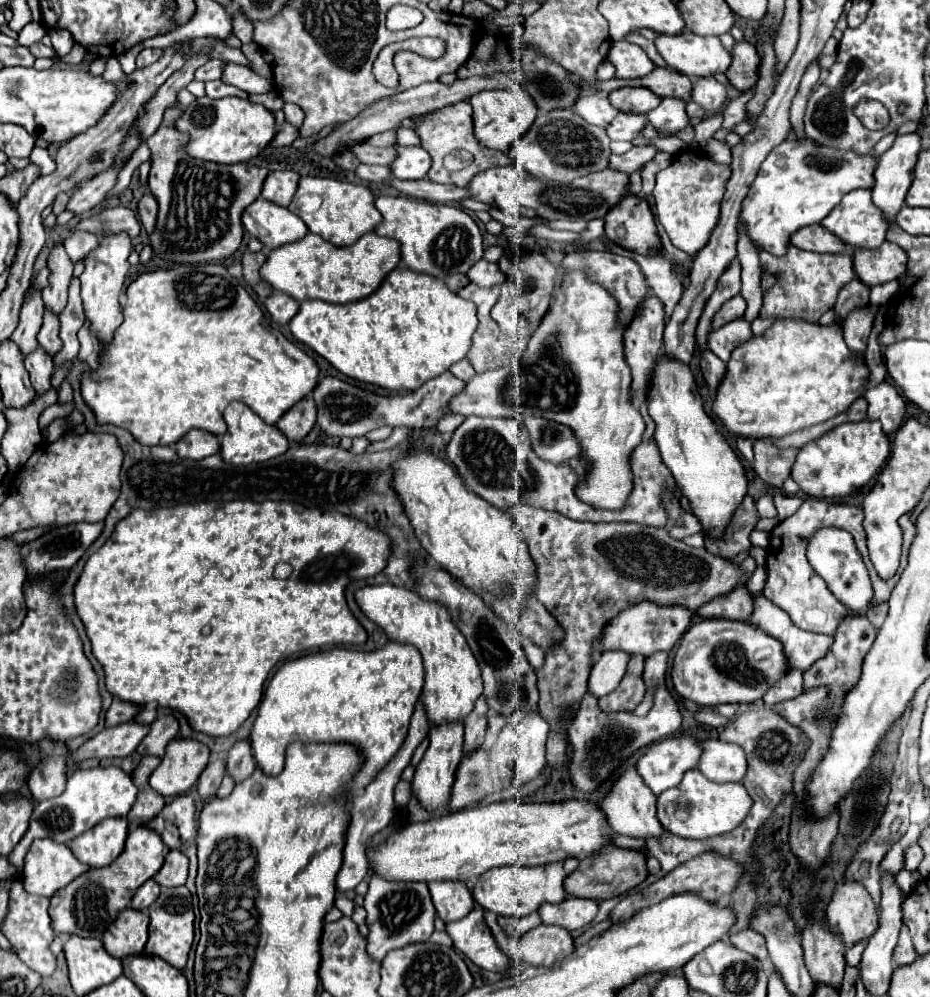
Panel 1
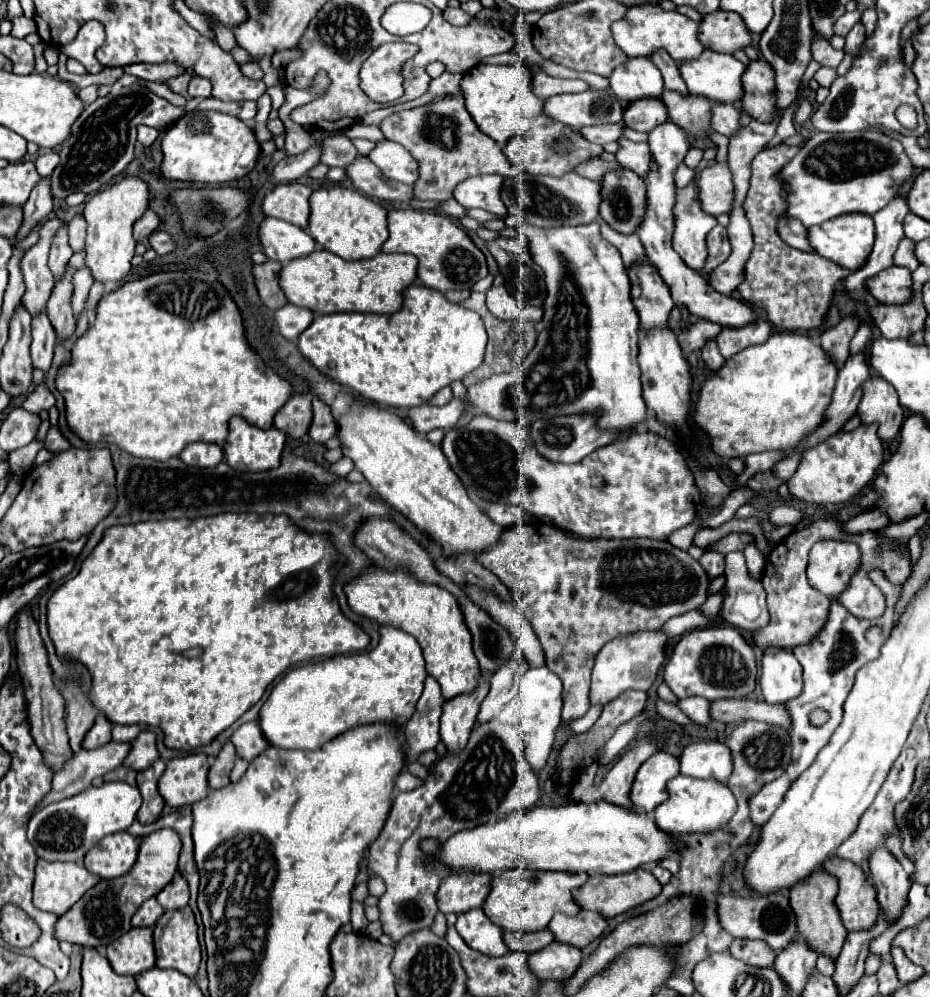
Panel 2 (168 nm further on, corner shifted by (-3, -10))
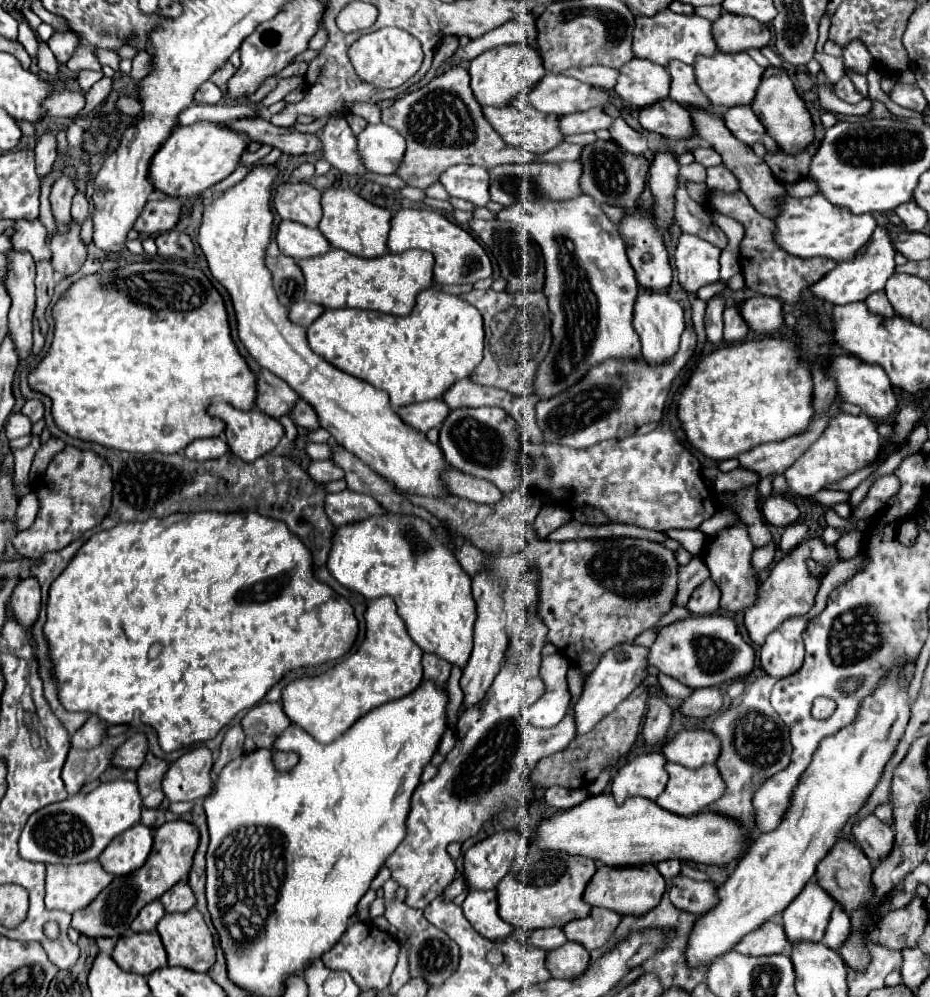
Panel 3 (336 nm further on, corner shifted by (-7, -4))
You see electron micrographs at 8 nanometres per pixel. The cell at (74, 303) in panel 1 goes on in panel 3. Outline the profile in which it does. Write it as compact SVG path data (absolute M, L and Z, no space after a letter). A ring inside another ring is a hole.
M27 401L23 405L23 411L21 411L25 417L29 417L31 422L34 424L43 418L43 405L41 401Z

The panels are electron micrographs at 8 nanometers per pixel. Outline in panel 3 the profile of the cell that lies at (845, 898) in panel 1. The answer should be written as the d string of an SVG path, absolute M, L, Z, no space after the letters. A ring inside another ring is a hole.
M841 835L835 841L835 845L829 849L829 853L823 857L823 861L819 861L815 877L817 877L817 883L831 897L835 897L839 903L843 903L847 913L851 913L855 909L861 909L861 905L865 901L869 901L869 891L873 891L871 873L873 873L873 865L871 865L871 861L867 861L867 857L859 849L859 845L855 845L855 841Z

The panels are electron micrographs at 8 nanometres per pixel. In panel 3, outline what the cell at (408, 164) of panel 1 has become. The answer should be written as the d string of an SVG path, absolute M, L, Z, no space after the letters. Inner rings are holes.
M369 123L357 135L357 155L367 171L393 175L399 157L403 157L405 141L395 133L395 129L383 123Z

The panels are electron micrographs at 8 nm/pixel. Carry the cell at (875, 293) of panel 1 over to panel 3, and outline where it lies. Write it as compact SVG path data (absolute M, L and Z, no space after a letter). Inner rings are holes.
M877 227L869 239L869 243L865 247L861 247L853 259L847 261L839 261L835 265L835 269L831 269L821 281L817 281L815 285L809 287L809 291L823 301L829 301L833 305L849 305L855 301L863 301L867 299L871 293L881 291L887 283L887 279L895 273L895 249L887 237L887 229L885 227Z

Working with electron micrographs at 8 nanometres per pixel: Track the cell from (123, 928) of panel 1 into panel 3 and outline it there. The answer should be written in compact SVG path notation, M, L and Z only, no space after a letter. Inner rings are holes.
M157 931L119 937L113 951L113 959L123 971L137 973L143 977L151 975L155 969L167 967L167 953Z

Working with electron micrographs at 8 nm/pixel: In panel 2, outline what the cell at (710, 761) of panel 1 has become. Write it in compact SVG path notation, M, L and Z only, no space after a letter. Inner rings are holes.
M695 741L683 749L679 761L681 775L695 779L725 783L733 773L733 755L729 747L719 741Z

